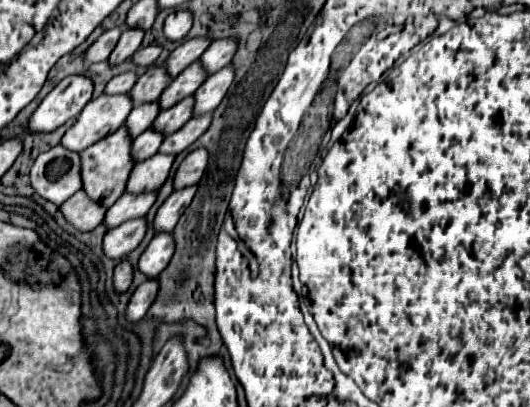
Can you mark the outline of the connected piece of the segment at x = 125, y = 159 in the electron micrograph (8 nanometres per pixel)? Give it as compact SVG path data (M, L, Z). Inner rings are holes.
M119 127L115 133L103 137L101 141L81 151L83 191L87 193L87 197L93 197L93 201L99 201L103 207L111 207L125 193L125 181L129 177L129 171L133 169L129 147L131 147L131 137L127 135L125 127Z

